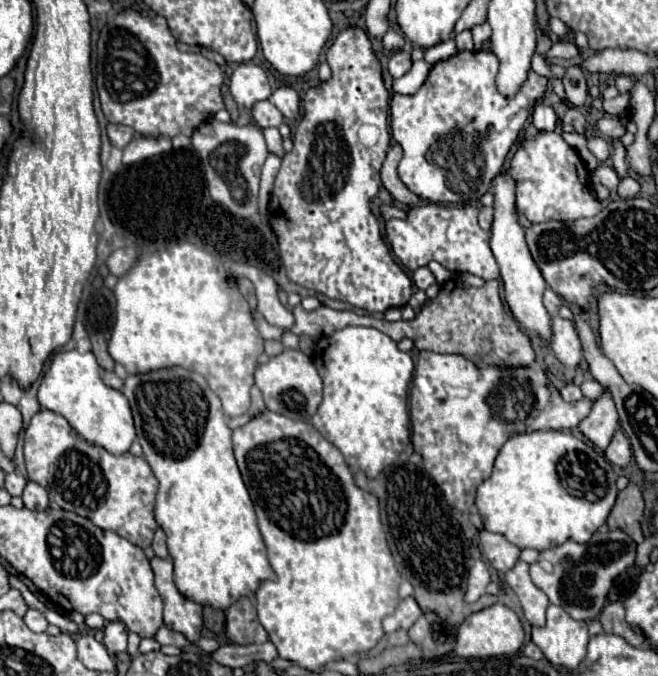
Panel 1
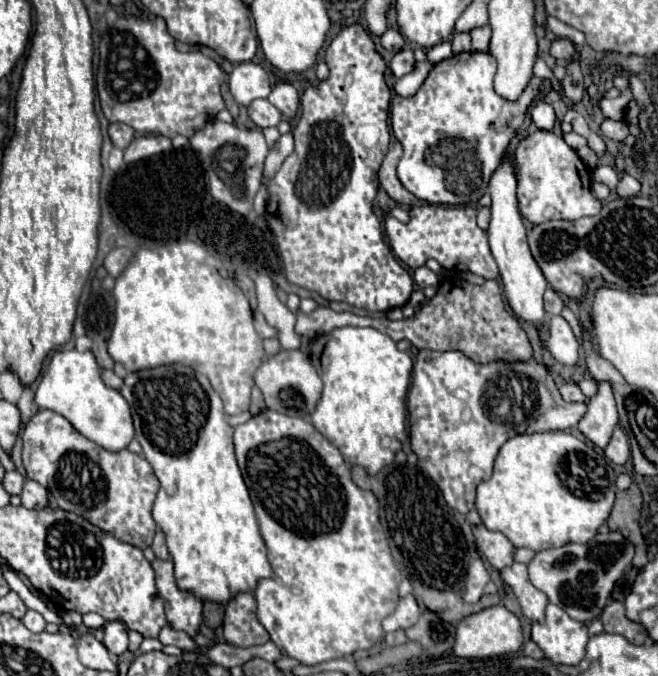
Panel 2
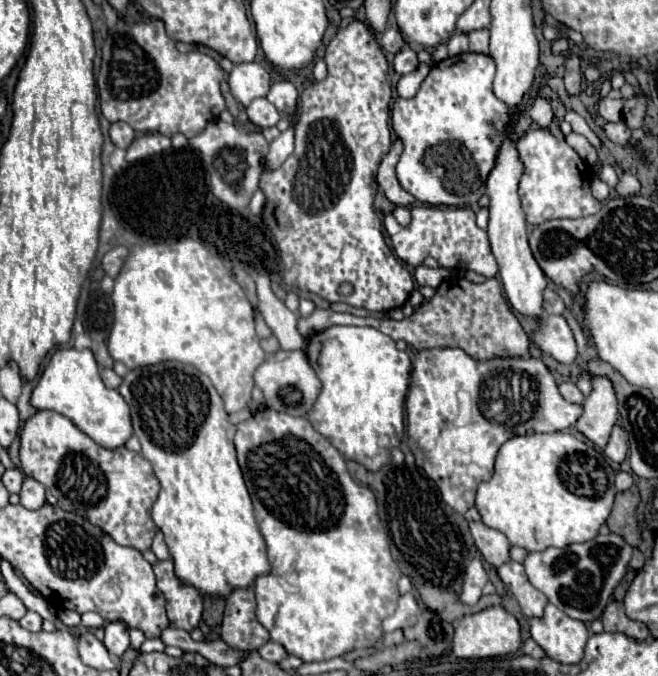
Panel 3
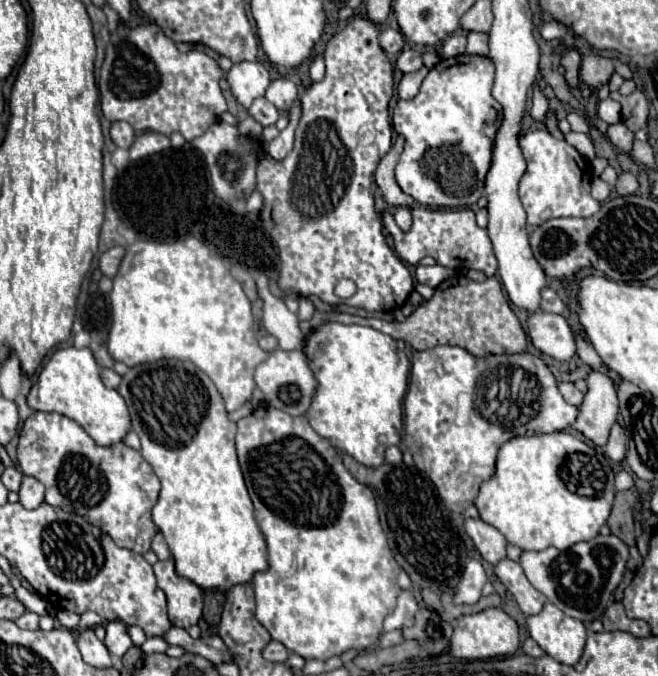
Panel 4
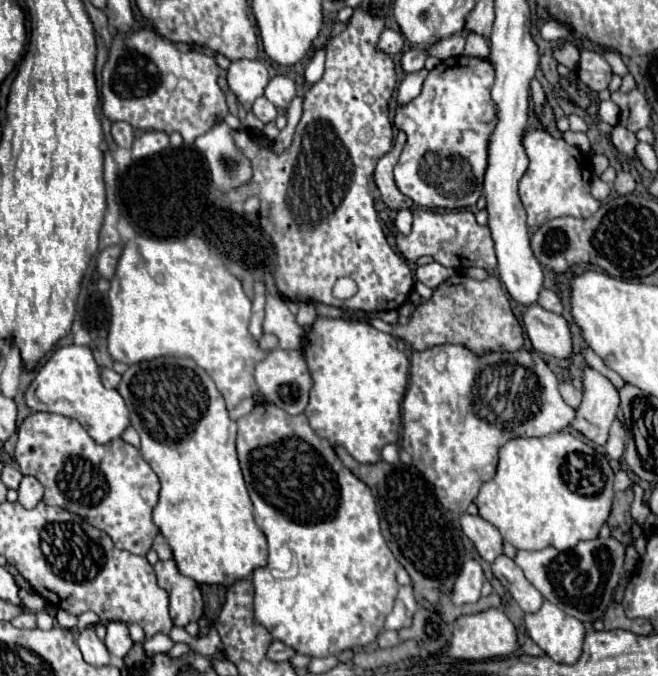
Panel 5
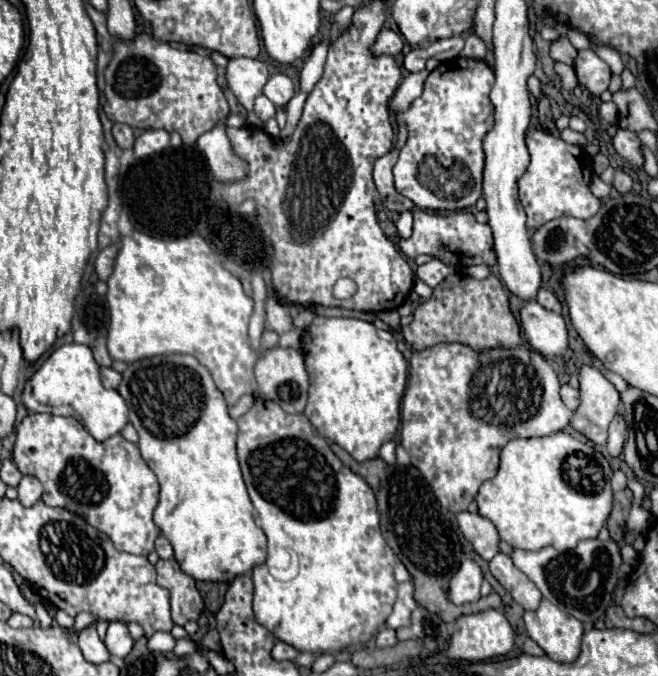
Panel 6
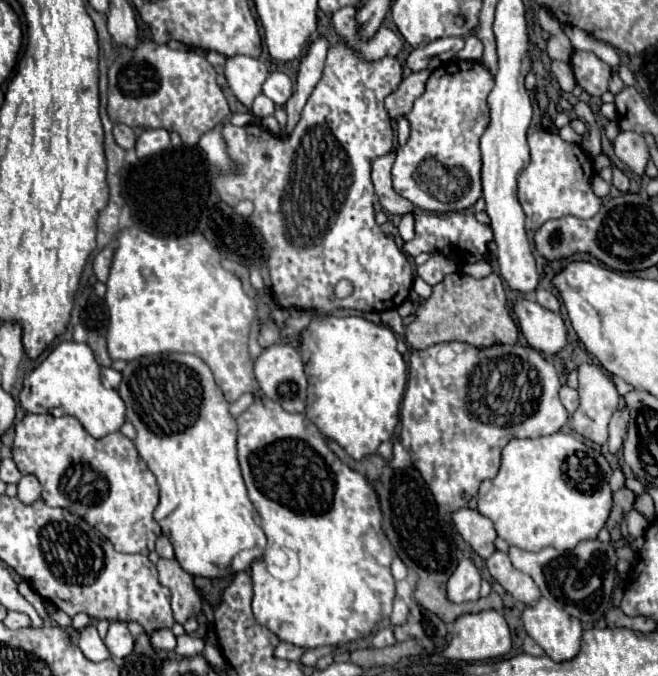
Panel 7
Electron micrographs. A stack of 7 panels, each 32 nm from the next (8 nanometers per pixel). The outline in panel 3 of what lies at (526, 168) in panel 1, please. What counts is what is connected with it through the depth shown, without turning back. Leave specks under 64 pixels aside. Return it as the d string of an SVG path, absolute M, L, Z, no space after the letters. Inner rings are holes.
M540 128L524 134L516 146L524 162L518 192L528 224L538 226L552 218L582 218L600 210L600 202L590 194L592 176L586 170L586 162L572 148L568 148L566 142L556 140L546 128Z

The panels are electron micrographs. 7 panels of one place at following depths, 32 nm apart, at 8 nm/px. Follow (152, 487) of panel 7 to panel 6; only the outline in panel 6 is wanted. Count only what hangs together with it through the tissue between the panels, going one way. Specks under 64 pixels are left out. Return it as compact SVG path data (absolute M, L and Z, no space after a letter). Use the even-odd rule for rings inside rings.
M28 414L16 426L16 442L12 458L22 474L36 476L42 482L44 486L42 500L48 506L60 506L82 516L90 526L104 532L120 552L148 556L154 550L154 540L160 536L160 528L152 520L152 512L158 504L158 482L154 472L142 460L136 444L122 438L122 434L114 434L108 440L98 442L72 416ZM68 464L70 464L70 474L64 474Z

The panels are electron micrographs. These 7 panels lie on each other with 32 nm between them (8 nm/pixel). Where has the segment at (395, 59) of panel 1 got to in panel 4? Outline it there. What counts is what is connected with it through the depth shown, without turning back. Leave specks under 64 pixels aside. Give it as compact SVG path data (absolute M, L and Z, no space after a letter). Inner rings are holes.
M404 50L402 54L400 54L400 58L398 58L398 62L396 62L396 68L398 70L402 70L404 74L406 72L416 72L416 70L420 70L424 66L424 62L422 62L422 52L420 50Z

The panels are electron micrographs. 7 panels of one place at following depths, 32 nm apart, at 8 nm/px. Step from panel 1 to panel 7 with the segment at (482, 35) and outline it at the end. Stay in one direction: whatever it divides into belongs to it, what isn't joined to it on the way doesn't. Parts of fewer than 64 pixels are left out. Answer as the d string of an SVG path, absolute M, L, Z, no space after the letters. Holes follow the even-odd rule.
M470 34L470 36L466 38L464 50L460 50L460 52L456 54L456 58L458 58L458 60L472 60L472 62L480 60L480 58L482 58L482 42L480 42L474 34Z

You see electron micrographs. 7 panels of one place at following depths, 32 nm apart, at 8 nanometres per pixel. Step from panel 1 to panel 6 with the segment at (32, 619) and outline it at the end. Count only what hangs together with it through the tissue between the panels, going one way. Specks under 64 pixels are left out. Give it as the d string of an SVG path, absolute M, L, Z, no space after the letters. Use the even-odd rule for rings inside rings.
M14 612L14 614L6 620L6 624L12 626L12 628L32 628L32 626L34 626L34 622L32 622L30 616L18 614L18 612Z

